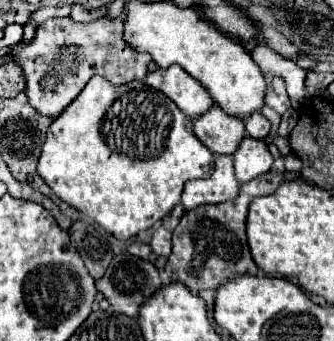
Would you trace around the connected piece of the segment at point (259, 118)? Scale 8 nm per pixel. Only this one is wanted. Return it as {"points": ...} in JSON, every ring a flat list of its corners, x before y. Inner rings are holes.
{"points":[[260,113,260,115,250,115,246,123,246,131,254,139,266,139,272,131,272,123]]}

